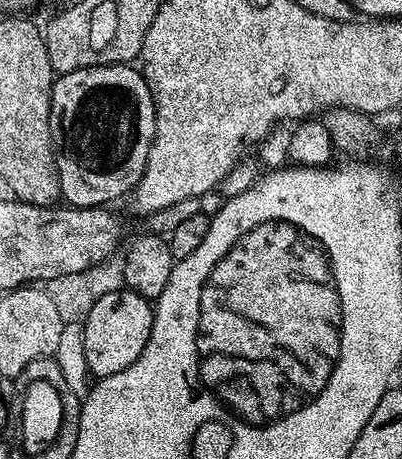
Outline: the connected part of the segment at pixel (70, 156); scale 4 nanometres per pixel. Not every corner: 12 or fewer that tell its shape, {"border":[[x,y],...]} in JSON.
{"border":[[131,64],[62,73],[51,132],[62,199],[134,193],[155,103]]}

